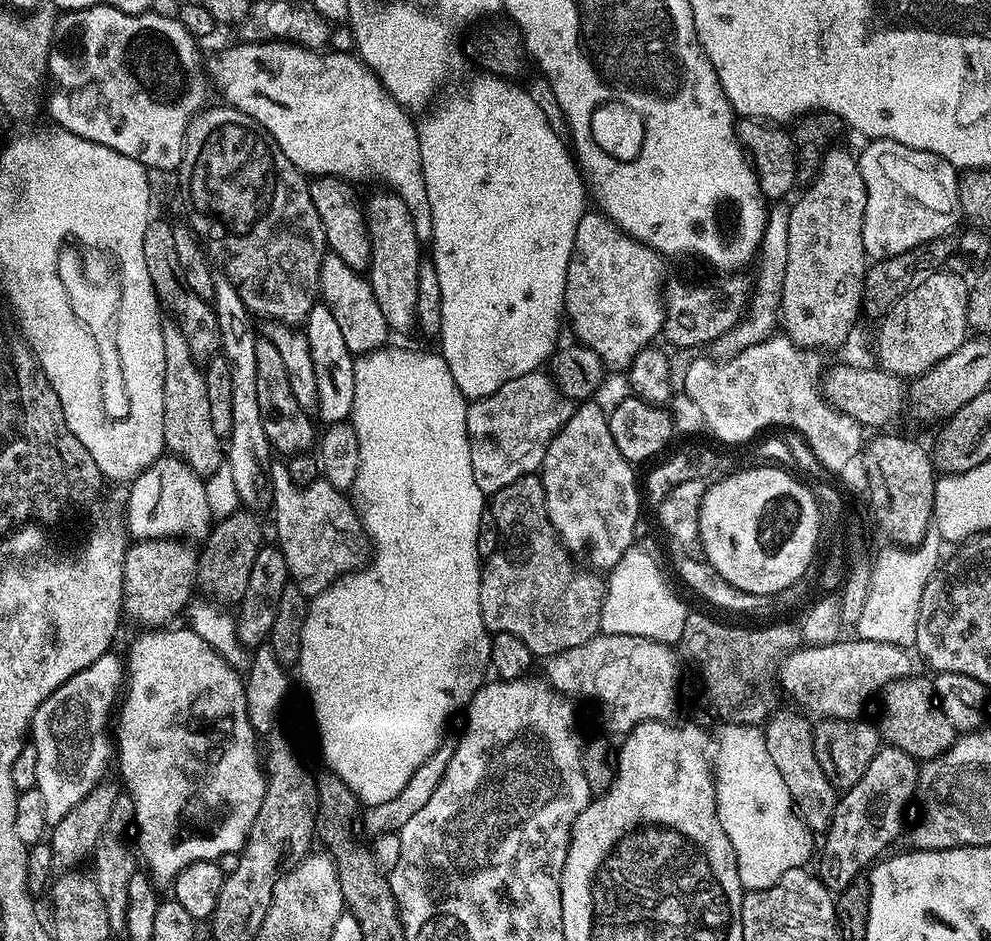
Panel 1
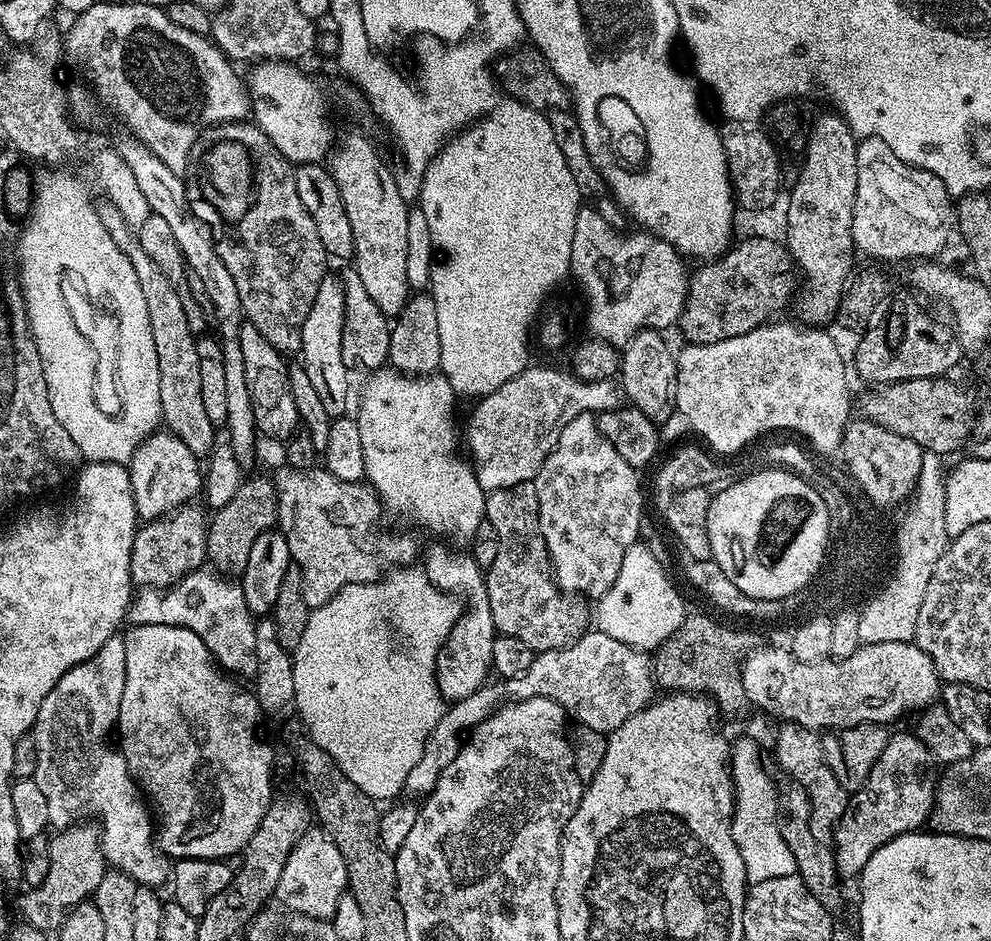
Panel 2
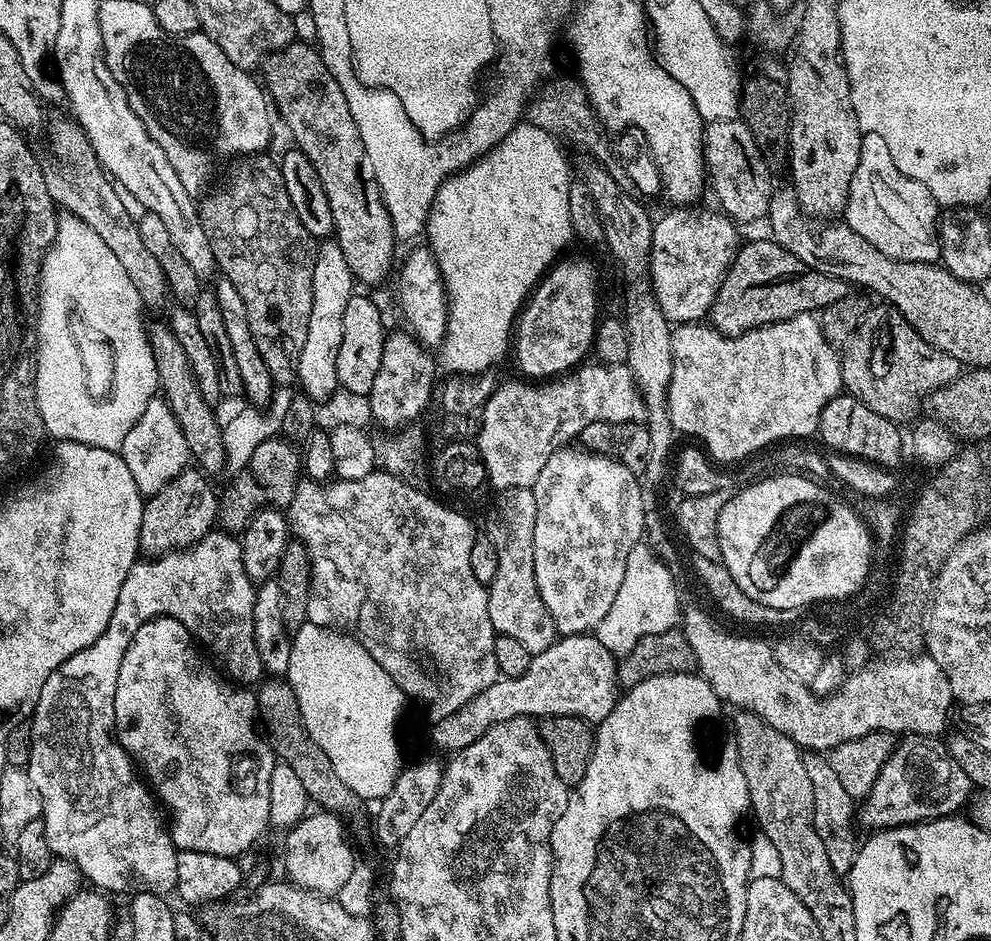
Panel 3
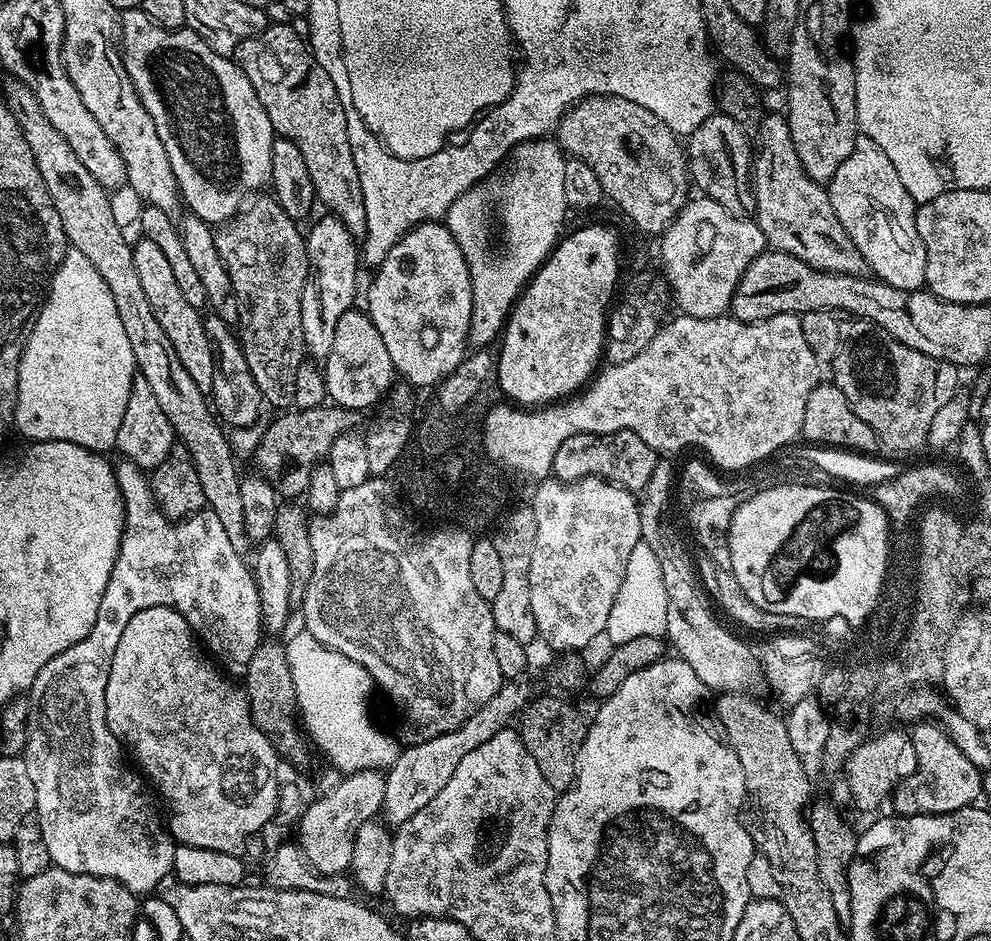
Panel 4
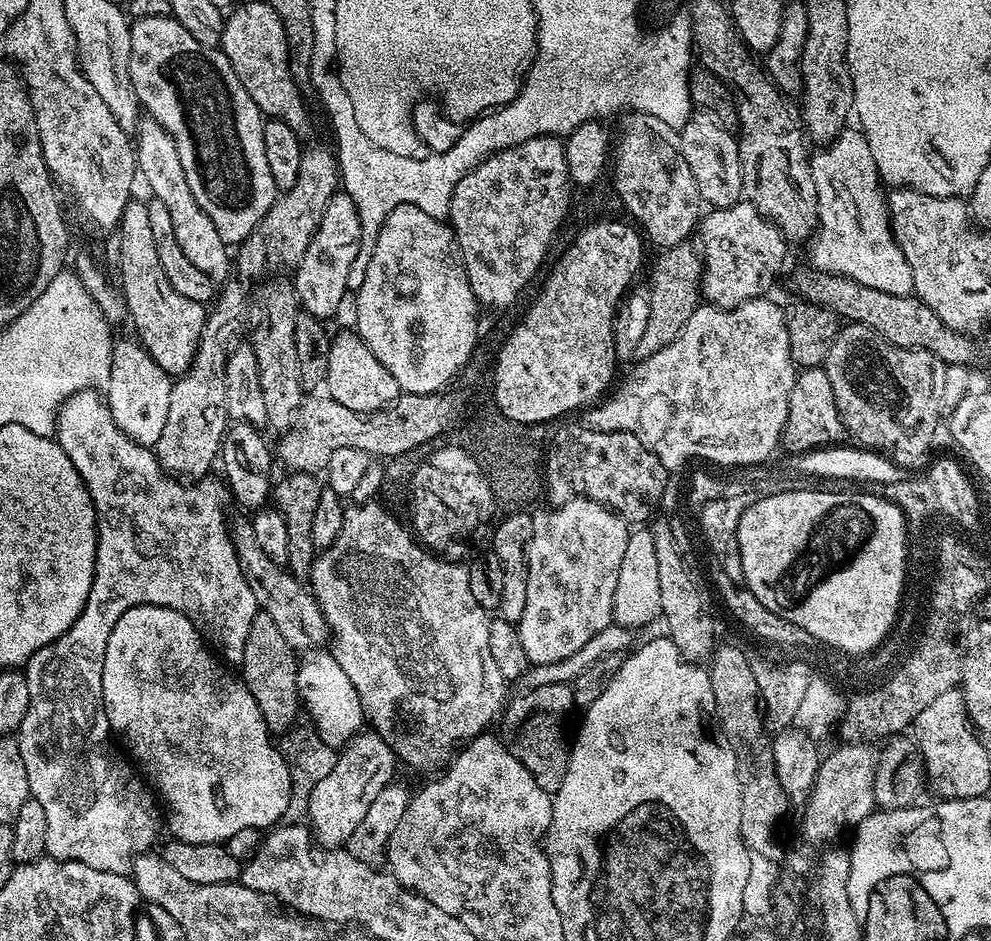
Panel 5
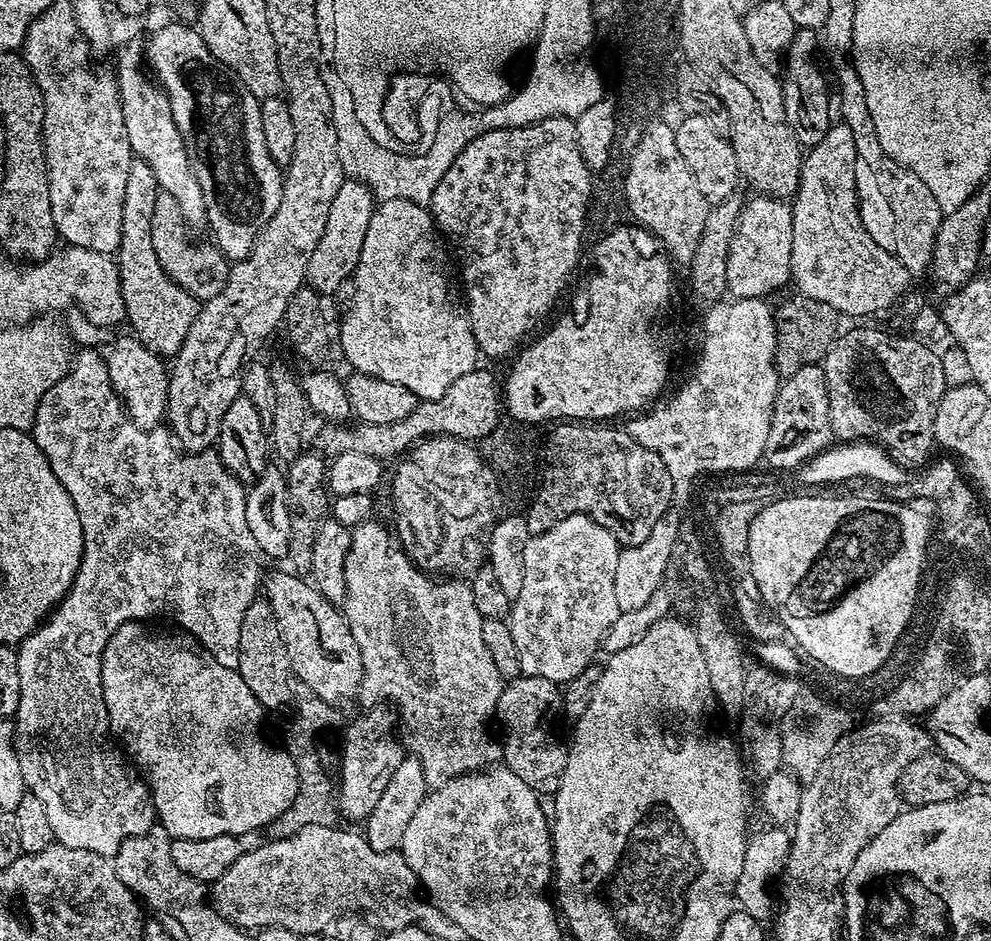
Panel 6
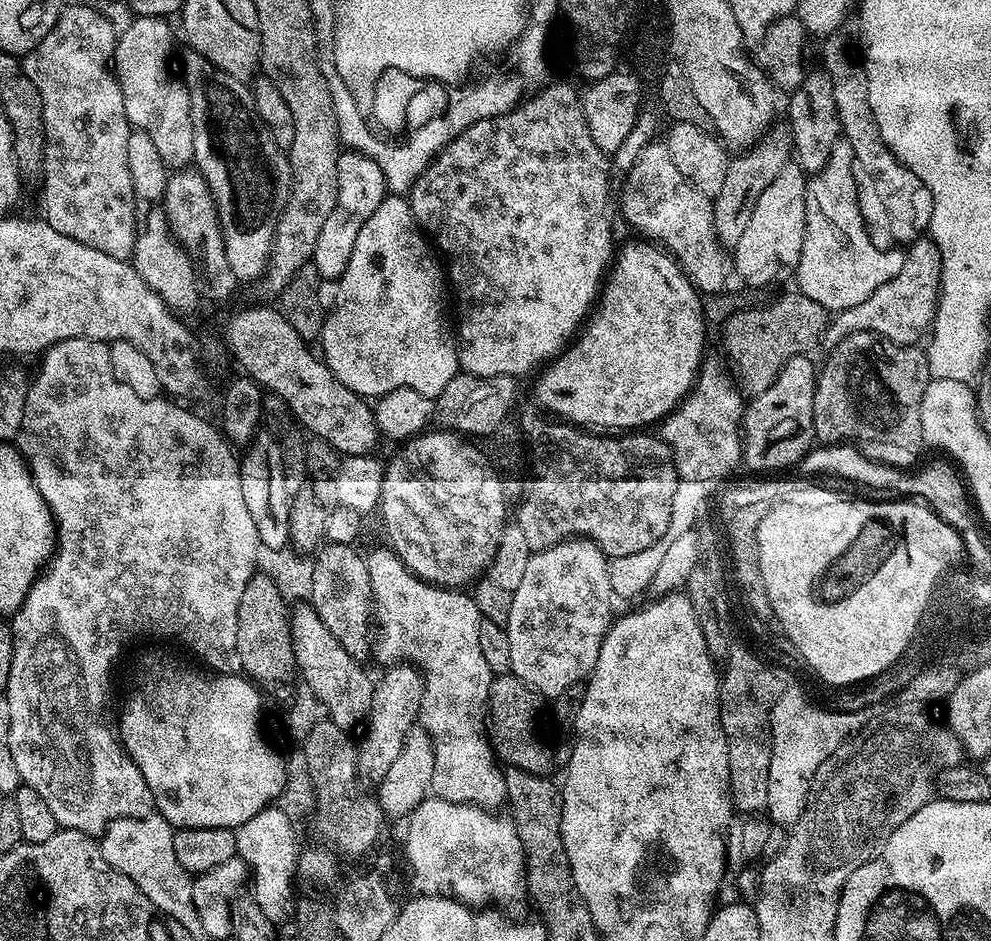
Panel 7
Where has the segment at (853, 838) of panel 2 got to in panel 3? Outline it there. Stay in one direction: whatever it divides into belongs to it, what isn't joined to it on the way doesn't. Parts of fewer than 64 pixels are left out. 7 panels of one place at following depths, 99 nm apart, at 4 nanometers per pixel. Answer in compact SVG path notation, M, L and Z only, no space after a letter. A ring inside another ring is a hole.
M908 738L905 742L897 743L896 751L893 752L892 756L886 762L886 766L882 766L882 770L878 774L878 778L874 782L874 786L871 790L868 791L868 795L864 797L862 801L862 807L864 809L859 809L858 816L864 819L864 824L868 827L868 830L883 830L886 828L899 828L902 824L922 824L926 820L940 820L943 816L950 816L961 811L960 807L963 806L964 803L967 805L969 803L970 797L973 795L974 792L974 785L970 778L966 778L966 770L962 770L962 766L957 764L955 760L952 759L951 756L948 755L947 751L941 750L940 752L938 749L935 748L934 743L929 742L927 739L924 738Z

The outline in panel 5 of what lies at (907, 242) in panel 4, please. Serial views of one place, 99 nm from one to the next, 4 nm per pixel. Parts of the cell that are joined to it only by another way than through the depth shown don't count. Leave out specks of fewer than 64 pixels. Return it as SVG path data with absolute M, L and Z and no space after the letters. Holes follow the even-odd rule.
M856 126L845 127L831 144L819 151L817 156L811 157L819 220L818 231L811 241L815 267L821 272L833 272L835 276L845 276L862 286L870 286L870 290L886 290L886 294L895 296L913 295L914 274L910 272L910 262L906 262L906 254L902 254L896 235L892 233L888 197L885 189L880 189L882 177L864 133Z

